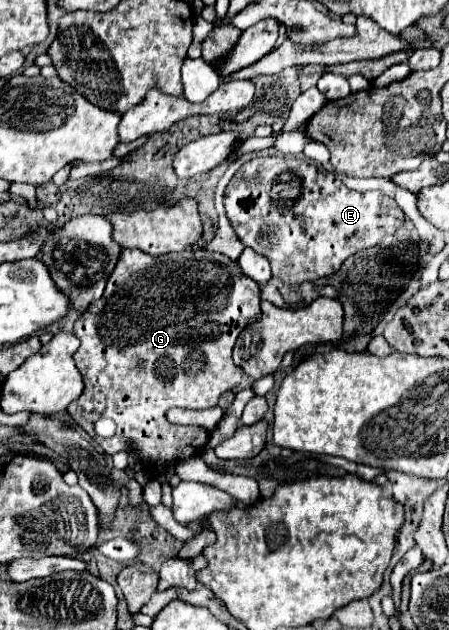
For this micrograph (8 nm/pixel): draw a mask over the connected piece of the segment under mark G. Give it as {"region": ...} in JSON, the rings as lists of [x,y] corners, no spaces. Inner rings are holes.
{"region":[[[125,248],[107,282],[103,298],[89,304],[75,322],[75,334],[81,340],[81,346],[73,358],[83,376],[85,390],[67,406],[67,412],[105,454],[135,454],[151,480],[185,458],[201,456],[209,442],[209,432],[203,426],[171,424],[167,422],[165,412],[173,406],[195,410],[213,408],[223,392],[233,390],[241,382],[243,370],[233,364],[231,350],[241,330],[261,316],[259,302],[261,288],[257,282],[241,274],[237,262],[223,254],[205,248],[187,248],[165,256],[149,256],[137,248]],[[101,416],[115,420],[117,432],[113,438],[101,438],[95,434],[93,426]]]}

